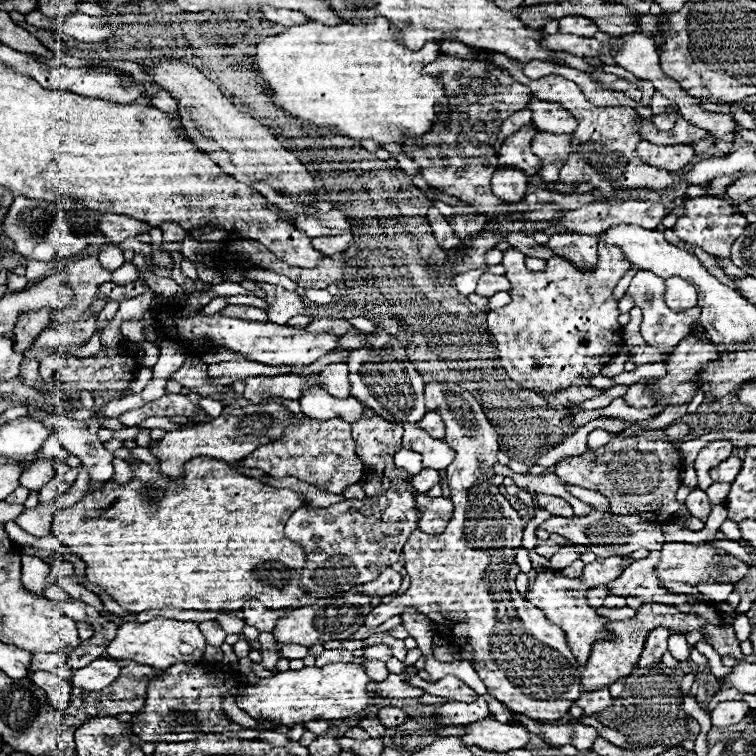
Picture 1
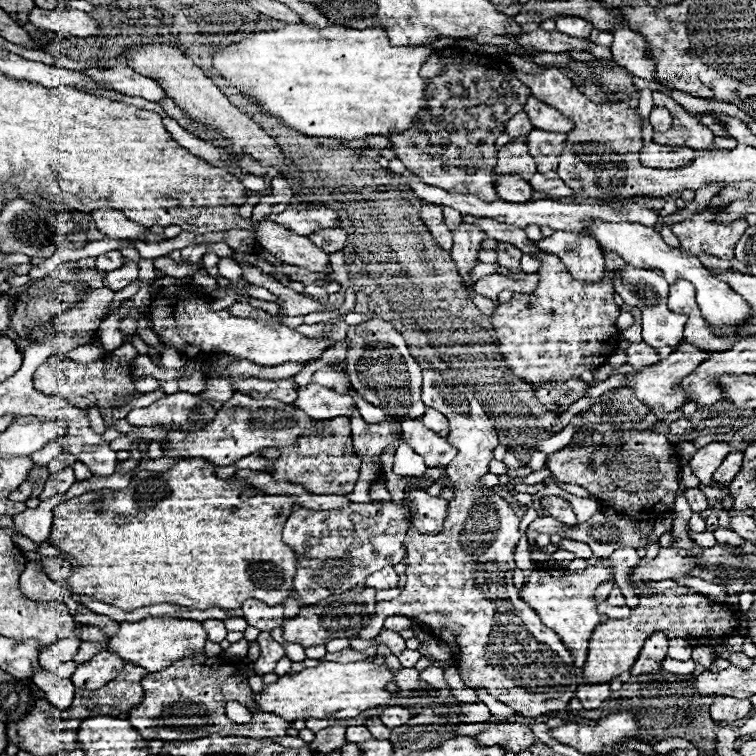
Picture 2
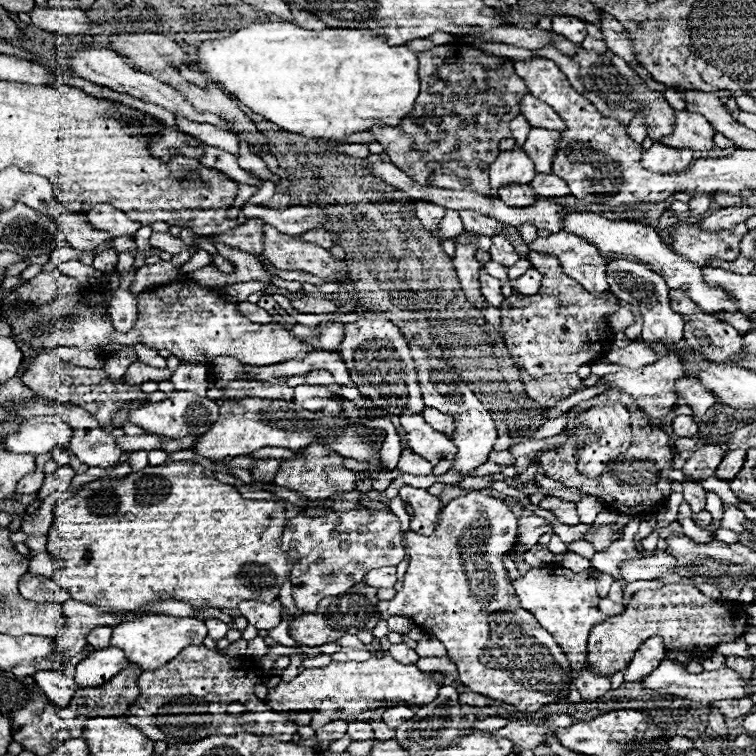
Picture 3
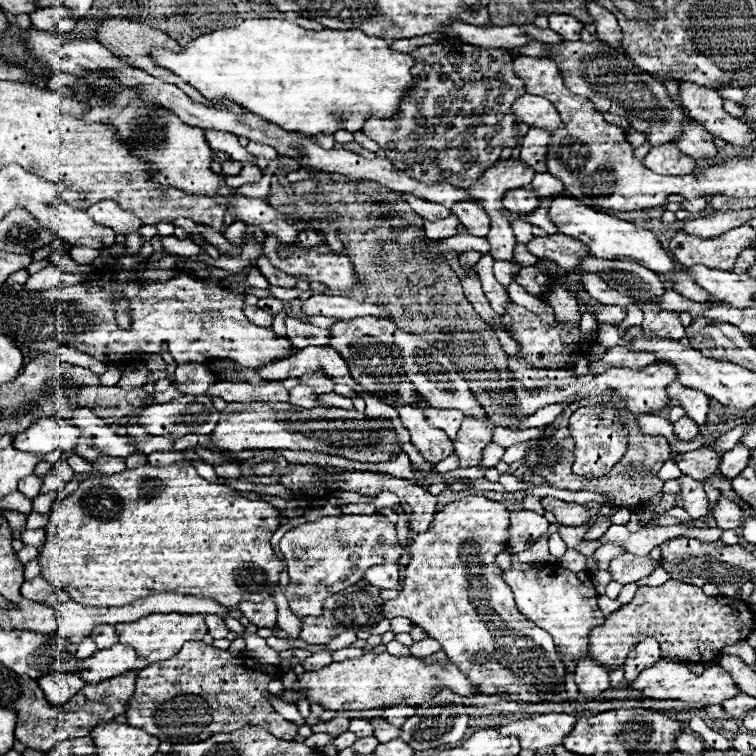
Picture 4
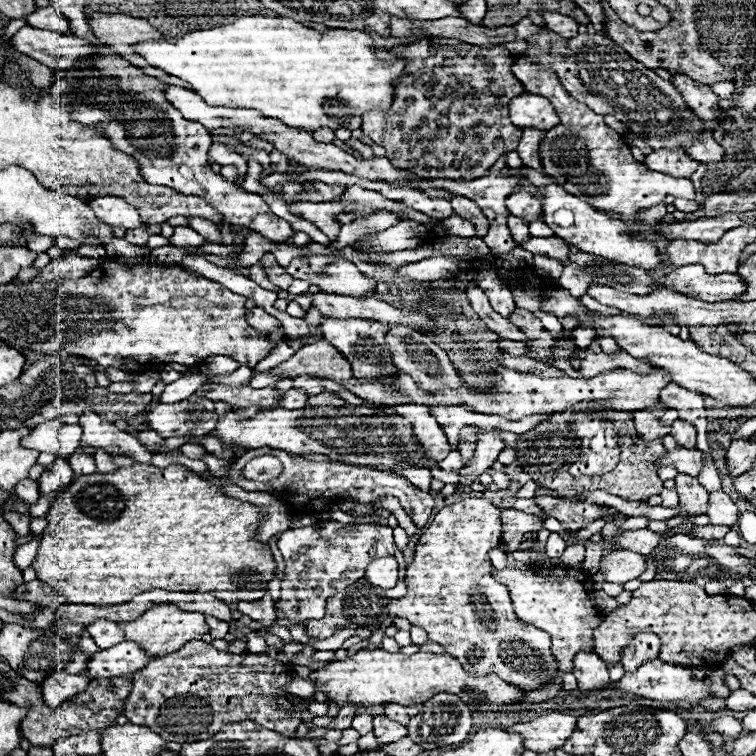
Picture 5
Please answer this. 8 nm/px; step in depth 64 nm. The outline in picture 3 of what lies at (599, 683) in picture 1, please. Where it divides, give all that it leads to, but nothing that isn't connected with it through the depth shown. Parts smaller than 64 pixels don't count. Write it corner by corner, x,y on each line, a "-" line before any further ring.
666,584
660,590
640,590
634,594
626,612
610,616
590,630
588,668
600,676
612,676
628,668
636,648
648,636
664,636
666,650
688,650
694,654
716,648
722,642
732,642
746,632
746,610
734,600
712,600
688,584

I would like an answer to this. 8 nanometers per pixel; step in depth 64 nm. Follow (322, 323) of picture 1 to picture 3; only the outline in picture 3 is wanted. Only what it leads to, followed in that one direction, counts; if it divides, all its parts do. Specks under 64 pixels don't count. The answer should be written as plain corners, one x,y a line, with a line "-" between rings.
338,322
328,324
328,326
304,326
304,324
296,324
296,326
292,326
290,332
296,334
300,340
310,342
314,348
336,350
340,346
344,328

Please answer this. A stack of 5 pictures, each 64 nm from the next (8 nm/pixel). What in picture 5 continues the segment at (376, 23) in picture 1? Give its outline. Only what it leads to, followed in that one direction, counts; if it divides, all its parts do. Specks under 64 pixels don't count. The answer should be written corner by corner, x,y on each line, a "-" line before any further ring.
242,16
226,26
190,32
182,38
150,40
136,44
134,48
150,66
188,82
206,104
232,104
234,108
258,110
264,118
276,118
290,128
310,132
320,128
358,130
364,112
392,106
392,82
400,78
406,68
404,58
374,48
374,40
362,30
330,28
326,32
316,32
312,28
304,28
292,18
280,16

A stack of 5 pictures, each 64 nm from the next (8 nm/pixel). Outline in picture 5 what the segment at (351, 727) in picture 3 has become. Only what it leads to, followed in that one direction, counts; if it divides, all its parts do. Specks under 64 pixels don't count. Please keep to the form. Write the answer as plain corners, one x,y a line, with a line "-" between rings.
368,714
356,716
356,718
352,720
352,728
354,728
354,730
358,730
358,732
360,732
360,736
364,736
364,734
372,732
372,716
368,716

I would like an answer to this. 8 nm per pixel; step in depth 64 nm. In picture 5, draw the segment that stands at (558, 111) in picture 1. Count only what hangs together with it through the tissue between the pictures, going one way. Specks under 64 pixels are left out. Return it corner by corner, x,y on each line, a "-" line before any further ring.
520,94
510,102
510,120
518,128
540,128
550,130
552,126
560,124
552,104
546,98
540,98
536,94

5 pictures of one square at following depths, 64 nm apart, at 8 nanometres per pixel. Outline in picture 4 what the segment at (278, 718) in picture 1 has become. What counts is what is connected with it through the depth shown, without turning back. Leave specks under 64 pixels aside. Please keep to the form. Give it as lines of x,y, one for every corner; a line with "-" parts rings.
366,652
362,658
332,662
316,672
304,672
296,682
298,690
284,688
278,698
288,704
306,700
308,704
318,704
326,710
370,710
395,705
420,706
430,702
440,688
450,688
458,696
472,696
478,690
470,684
466,676
456,668
456,664
432,664
426,666
422,658
396,658
388,652

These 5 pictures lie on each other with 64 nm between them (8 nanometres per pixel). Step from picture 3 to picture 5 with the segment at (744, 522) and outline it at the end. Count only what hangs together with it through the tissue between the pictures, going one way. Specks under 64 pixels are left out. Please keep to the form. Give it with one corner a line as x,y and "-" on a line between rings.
716,490
716,492
710,494
706,514
710,516
710,524
714,524
714,526
730,526
730,528
734,528
738,524
738,506
722,490

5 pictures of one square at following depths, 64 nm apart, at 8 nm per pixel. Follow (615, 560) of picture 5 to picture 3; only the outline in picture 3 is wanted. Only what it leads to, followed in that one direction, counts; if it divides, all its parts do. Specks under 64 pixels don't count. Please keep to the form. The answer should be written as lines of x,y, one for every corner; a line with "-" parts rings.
662,550
660,554
654,554
648,558
644,556
634,562
624,562
620,566
620,572
622,572
624,580
634,582
634,580
656,580
664,574
678,572
678,568
680,568
678,560
672,554
668,554
666,550

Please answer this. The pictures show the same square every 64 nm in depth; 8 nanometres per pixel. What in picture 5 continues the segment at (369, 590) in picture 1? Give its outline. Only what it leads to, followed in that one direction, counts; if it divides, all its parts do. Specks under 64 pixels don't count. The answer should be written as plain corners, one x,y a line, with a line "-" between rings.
394,556
378,558
366,568
366,578
372,586
394,588
398,582
398,562

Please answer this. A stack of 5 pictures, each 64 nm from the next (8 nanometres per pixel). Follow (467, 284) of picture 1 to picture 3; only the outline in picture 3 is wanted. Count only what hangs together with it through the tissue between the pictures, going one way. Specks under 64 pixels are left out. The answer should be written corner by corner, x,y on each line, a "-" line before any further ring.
492,260
480,268
480,272
488,272
488,274
492,274
492,276
500,278
502,282
504,282
504,278
508,278
506,270
508,270
506,266
502,266
502,264
498,264
498,262
492,262

